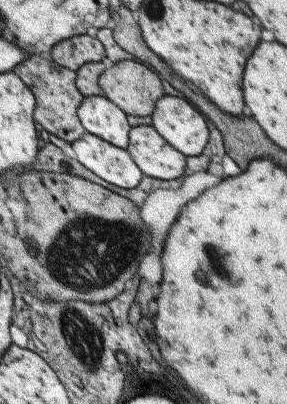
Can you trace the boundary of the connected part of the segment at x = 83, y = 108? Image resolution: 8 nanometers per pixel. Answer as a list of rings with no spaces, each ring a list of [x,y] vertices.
[[[85,96],[79,107],[79,118],[88,132],[122,149],[126,149],[130,143],[126,114],[106,96]]]

